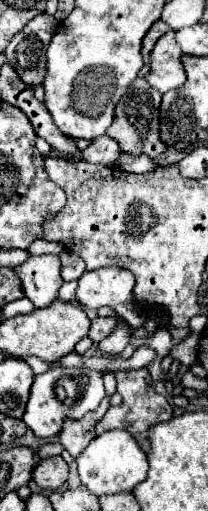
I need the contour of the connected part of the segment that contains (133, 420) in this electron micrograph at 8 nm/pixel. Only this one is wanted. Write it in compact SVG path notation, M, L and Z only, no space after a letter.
M129 369L129 371L113 371L115 379L117 379L117 393L123 397L123 403L119 407L111 407L105 417L97 423L95 427L95 435L101 435L105 431L111 431L111 429L125 429L133 435L133 439L141 445L143 451L149 451L149 441L147 441L147 429L153 425L153 423L159 423L159 421L169 421L173 415L171 415L171 405L169 401L155 393L155 389L151 387L151 377L149 377L149 371L147 369Z

